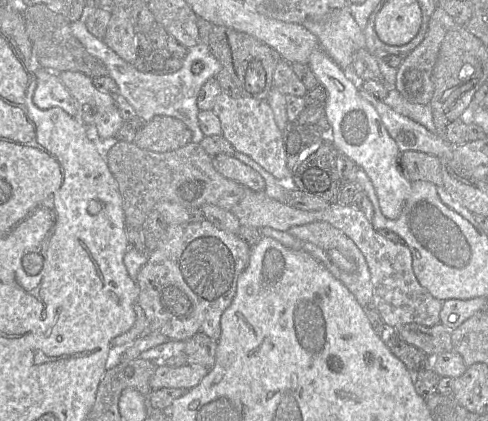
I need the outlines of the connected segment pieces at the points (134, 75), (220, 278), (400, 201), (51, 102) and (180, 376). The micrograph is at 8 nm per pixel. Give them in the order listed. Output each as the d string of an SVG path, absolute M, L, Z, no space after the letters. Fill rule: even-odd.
M71 22L71 31L85 49L106 66L108 75L118 86L118 94L132 105L137 116L145 123L159 115L175 117L183 121L191 130L194 143L199 143L204 138L205 135L198 122L198 113L200 112L197 106L198 94L205 82L210 78L215 78L223 69L206 42L199 42L196 46L188 49L188 53L183 58L183 65L178 71L158 75L140 71L133 64L123 60L102 39L92 35L84 22Z
M205 218L192 219L192 221L179 224L169 225L165 234L160 239L157 247L147 254L147 262L140 269L136 284L139 289L137 304L143 309L148 322L149 333L160 333L170 340L186 341L197 333L204 333L213 340L218 340L221 335L221 316L223 312L232 303L237 289L237 281L241 273L247 268L250 259L250 246L232 232L221 230Z
M322 48L312 52L309 66L319 84L323 85L327 90L327 101L324 109L330 124L331 141L333 141L338 150L365 171L374 186L383 216L388 219L397 218L410 194L411 181L406 177L401 168L399 162L401 152L395 140L388 133L376 109L361 97L359 82L349 72L345 72Z
M44 68L34 73L36 75L36 87L33 93L34 104L41 109L59 107L70 116L77 118L76 102L60 80L59 75Z
M159 364L150 379L152 390L161 388L191 389L197 386L210 369L201 365L184 365L178 367Z

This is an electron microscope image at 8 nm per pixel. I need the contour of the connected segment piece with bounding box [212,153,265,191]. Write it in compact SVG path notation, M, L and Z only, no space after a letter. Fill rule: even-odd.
M220 153L212 156L214 168L224 177L234 180L254 191L264 191L265 181L254 169L233 155Z

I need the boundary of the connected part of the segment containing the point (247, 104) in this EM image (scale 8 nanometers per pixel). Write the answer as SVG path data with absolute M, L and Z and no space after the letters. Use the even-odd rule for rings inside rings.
M222 91L216 97L212 111L221 122L221 135L231 143L236 151L249 156L277 180L282 180L289 174L282 132L266 100L246 96L234 98Z

